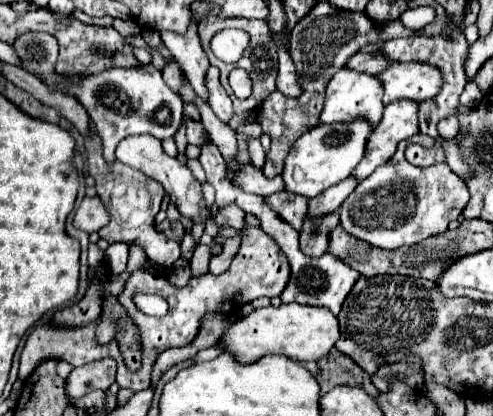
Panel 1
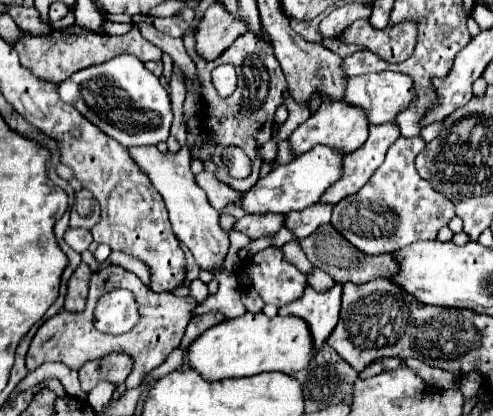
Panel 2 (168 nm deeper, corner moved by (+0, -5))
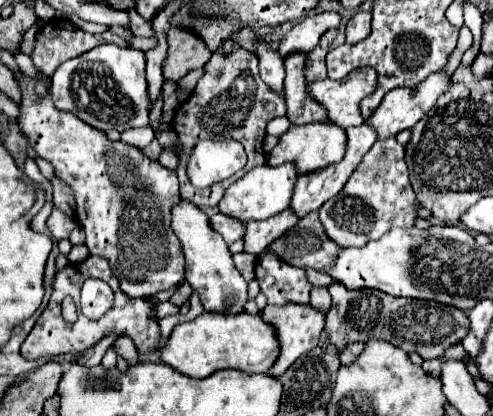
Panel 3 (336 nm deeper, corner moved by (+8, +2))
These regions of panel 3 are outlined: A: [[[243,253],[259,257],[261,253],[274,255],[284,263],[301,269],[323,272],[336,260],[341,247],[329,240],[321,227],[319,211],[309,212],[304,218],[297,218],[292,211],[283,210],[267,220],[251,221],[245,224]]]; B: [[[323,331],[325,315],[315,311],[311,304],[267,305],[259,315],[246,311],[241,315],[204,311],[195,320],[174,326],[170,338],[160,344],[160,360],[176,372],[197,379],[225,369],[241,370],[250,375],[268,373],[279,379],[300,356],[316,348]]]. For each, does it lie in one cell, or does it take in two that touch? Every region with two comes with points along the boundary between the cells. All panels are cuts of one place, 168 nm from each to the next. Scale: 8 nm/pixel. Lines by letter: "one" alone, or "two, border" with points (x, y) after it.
A: two, border (299, 219), (292, 227), (286, 229), (277, 237), (265, 249), (266, 252)
B: two, border (258, 315), (272, 328), (278, 344), (277, 356), (267, 372)

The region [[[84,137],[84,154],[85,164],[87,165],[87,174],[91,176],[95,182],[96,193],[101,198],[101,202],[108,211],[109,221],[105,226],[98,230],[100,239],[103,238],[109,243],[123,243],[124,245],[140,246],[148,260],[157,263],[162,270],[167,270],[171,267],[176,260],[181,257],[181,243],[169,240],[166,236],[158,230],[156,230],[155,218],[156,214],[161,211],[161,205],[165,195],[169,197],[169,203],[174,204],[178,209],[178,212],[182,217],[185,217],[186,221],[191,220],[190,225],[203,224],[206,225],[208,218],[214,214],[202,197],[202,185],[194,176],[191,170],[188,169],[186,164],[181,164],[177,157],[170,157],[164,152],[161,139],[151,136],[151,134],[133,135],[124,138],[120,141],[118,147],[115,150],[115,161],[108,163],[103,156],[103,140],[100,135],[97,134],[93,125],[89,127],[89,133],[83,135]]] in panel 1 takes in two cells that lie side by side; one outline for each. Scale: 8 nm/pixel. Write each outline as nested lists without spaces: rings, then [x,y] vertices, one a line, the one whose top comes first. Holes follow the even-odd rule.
[[[90,125],[89,133],[83,137],[87,174],[95,180],[96,193],[109,215],[107,224],[98,230],[100,239],[103,238],[109,243],[123,243],[128,247],[133,244],[140,246],[146,252],[148,260],[157,263],[162,270],[167,270],[180,259],[181,243],[169,240],[156,230],[154,220],[156,214],[162,210],[162,201],[166,195],[164,187],[118,159],[108,163],[103,156],[103,140],[93,125]]]
[[[151,134],[133,135],[120,141],[115,150],[115,159],[123,164],[131,166],[143,173],[145,176],[156,180],[164,187],[166,195],[169,197],[169,203],[174,204],[182,217],[186,221],[191,220],[190,225],[203,224],[206,225],[208,218],[214,214],[202,197],[202,185],[194,176],[186,164],[181,164],[177,157],[170,157],[164,152],[161,139],[151,136]]]

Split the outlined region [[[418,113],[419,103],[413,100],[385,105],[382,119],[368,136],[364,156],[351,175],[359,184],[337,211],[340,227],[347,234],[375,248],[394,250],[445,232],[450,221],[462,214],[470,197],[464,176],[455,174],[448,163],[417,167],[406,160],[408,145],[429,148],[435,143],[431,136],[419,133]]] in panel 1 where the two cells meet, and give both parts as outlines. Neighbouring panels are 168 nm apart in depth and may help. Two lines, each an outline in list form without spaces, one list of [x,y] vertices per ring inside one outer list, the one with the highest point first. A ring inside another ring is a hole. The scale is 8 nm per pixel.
[[[398,100],[385,105],[382,119],[368,136],[364,156],[351,177],[362,181],[391,160],[399,142],[419,133],[418,113],[419,103],[413,100]]]
[[[422,133],[399,142],[391,160],[359,181],[354,192],[341,204],[337,211],[340,227],[347,234],[384,250],[417,244],[445,232],[450,221],[456,221],[467,206],[470,194],[464,176],[455,174],[453,166],[448,163],[417,167],[405,158],[408,145],[419,144],[429,148],[434,143],[435,139]]]

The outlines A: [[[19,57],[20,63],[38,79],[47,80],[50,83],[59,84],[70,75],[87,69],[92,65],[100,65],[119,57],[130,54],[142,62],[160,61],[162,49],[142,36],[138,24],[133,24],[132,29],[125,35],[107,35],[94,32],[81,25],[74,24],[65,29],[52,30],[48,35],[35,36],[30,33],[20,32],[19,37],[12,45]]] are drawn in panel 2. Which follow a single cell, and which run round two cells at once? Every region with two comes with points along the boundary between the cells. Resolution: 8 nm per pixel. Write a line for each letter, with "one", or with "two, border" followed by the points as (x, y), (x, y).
A: one

